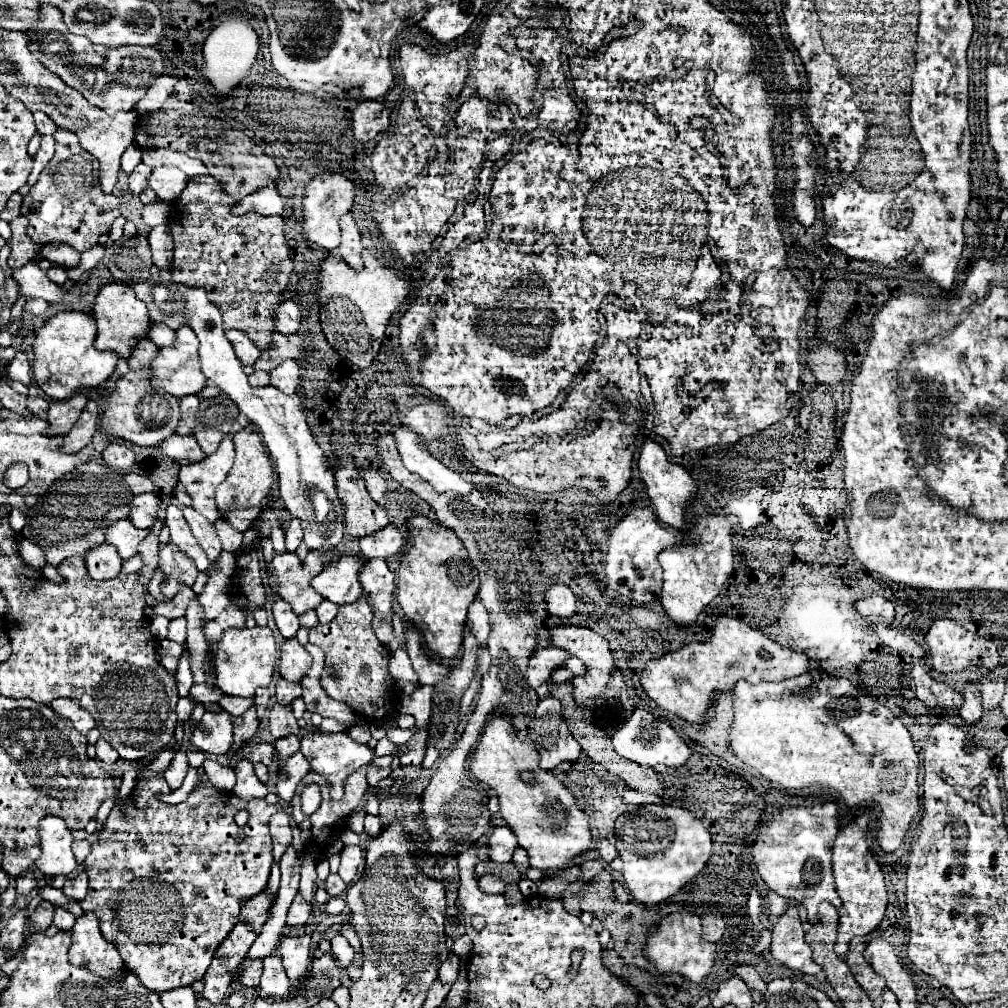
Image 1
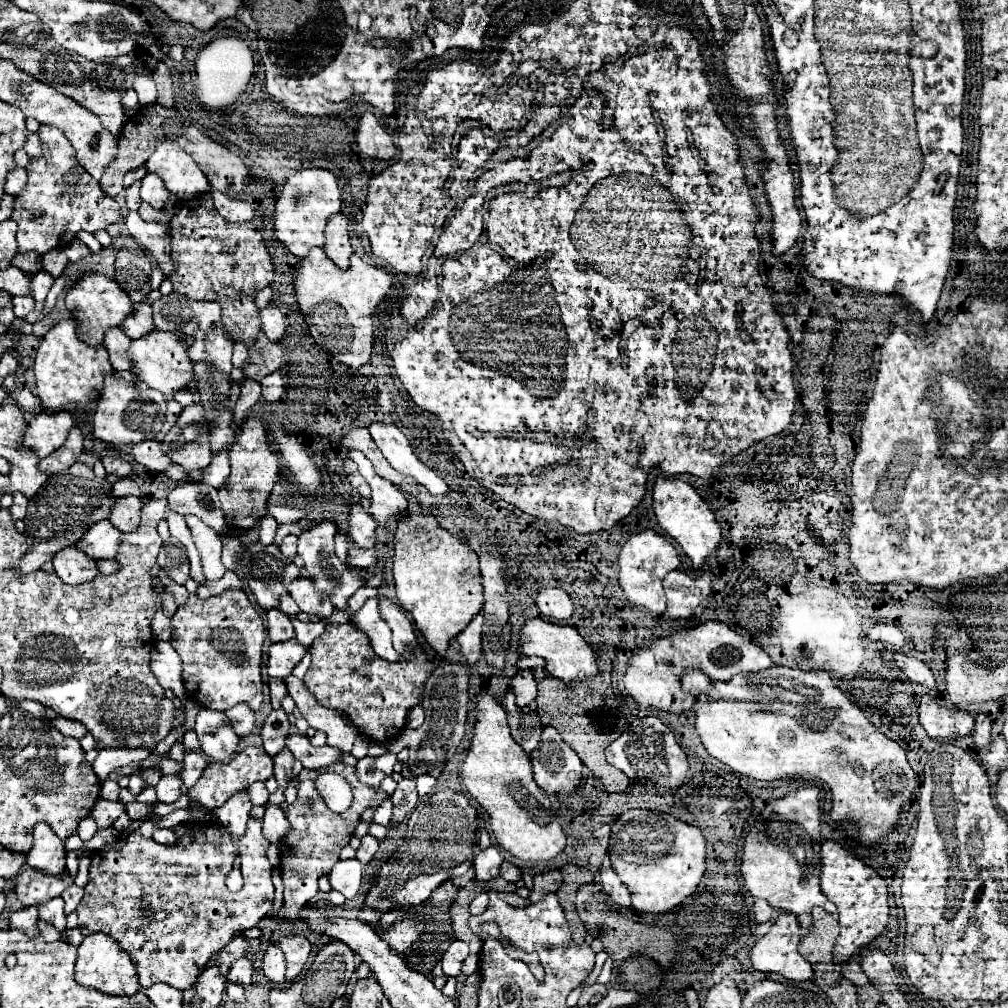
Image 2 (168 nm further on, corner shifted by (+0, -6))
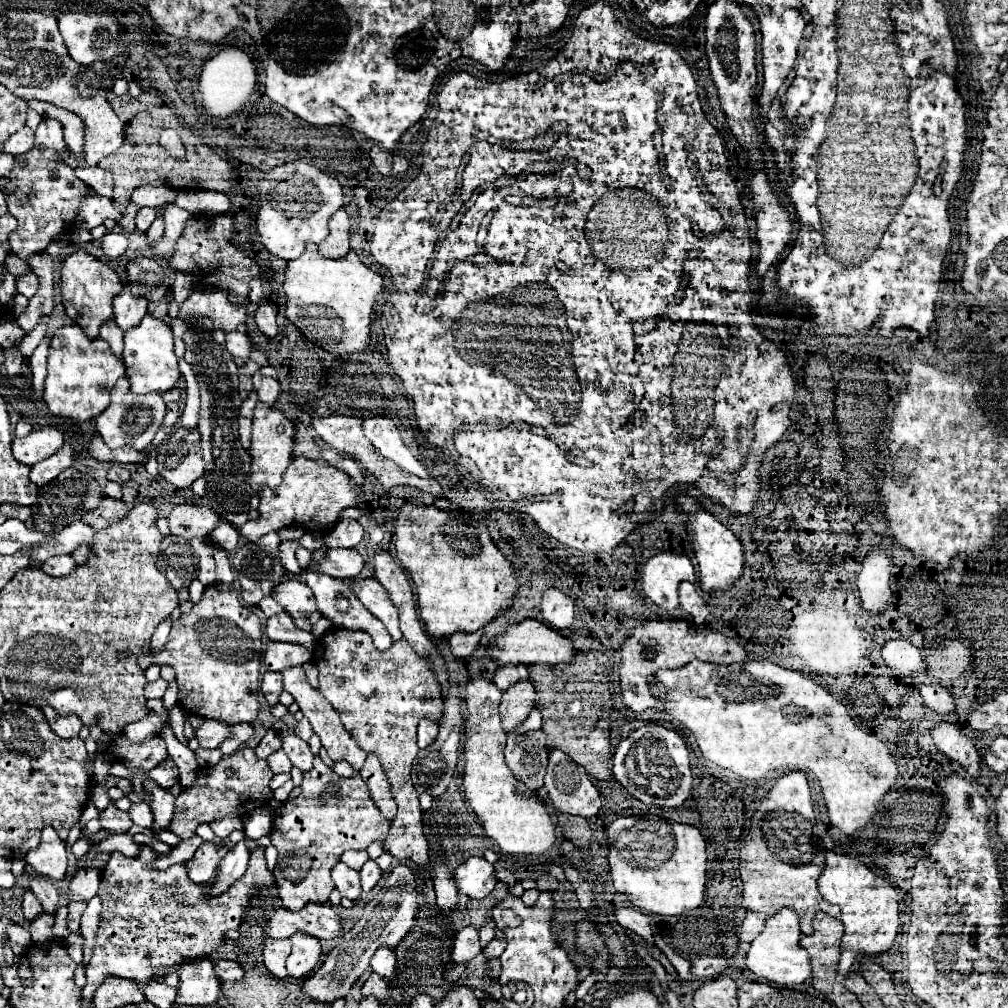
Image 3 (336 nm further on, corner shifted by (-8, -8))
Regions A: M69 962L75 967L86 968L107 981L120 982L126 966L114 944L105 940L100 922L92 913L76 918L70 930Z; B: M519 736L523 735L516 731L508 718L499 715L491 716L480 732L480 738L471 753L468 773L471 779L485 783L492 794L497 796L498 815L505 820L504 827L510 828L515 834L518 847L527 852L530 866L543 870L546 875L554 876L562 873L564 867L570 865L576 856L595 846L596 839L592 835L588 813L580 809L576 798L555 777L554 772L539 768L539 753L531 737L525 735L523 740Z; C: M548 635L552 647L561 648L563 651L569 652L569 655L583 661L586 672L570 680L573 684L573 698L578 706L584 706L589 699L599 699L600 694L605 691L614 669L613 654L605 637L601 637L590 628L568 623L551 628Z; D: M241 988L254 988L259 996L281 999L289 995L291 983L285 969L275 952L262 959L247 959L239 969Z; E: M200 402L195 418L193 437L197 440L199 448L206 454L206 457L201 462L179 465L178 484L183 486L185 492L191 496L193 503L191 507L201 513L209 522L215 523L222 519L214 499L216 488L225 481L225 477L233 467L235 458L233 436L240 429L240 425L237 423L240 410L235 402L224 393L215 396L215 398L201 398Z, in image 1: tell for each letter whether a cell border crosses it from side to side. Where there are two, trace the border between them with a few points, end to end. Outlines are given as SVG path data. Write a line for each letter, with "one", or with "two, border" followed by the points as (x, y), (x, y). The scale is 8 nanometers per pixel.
A: one
B: one
C: one
D: two, border (262, 959), (262, 971), (257, 989)
E: two, border (236, 422), (218, 443), (217, 448), (206, 456)

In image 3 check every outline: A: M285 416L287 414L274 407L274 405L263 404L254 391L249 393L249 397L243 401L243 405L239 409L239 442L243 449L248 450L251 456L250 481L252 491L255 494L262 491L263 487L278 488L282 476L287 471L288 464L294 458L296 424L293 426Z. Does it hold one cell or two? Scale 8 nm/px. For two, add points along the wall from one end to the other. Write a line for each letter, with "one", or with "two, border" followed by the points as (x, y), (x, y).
A: two, border (259, 400), (252, 411), (251, 438), (248, 450)

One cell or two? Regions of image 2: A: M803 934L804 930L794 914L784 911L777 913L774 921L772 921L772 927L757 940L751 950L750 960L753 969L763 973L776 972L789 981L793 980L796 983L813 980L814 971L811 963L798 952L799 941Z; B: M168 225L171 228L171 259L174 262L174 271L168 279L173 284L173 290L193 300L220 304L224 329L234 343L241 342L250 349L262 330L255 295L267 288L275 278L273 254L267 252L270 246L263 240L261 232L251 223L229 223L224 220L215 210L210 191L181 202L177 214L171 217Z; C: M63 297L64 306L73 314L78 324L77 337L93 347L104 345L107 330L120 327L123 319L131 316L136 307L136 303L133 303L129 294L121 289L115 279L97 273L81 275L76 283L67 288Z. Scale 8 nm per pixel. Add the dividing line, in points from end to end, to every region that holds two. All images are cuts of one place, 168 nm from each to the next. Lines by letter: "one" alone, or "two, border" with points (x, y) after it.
A: one
B: one
C: one

